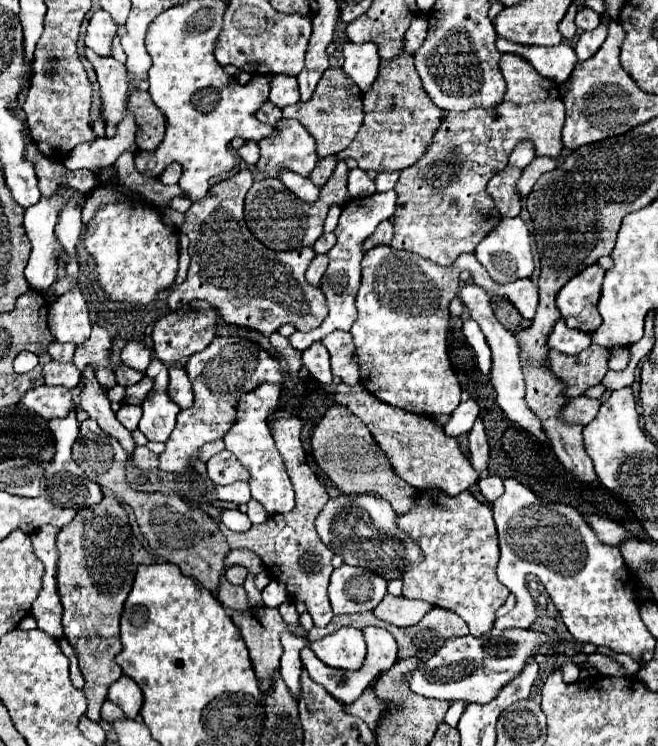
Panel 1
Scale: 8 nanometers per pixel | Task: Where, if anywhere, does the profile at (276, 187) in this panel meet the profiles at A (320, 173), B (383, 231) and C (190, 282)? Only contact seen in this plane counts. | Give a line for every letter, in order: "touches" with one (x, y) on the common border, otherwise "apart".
A: touches (330, 175)
B: apart
C: touches (254, 234)

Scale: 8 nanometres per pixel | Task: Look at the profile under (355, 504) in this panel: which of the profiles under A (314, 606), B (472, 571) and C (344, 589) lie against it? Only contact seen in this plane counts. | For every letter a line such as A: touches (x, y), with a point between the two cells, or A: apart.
A: touches (316, 530)
B: touches (413, 542)
C: touches (368, 569)

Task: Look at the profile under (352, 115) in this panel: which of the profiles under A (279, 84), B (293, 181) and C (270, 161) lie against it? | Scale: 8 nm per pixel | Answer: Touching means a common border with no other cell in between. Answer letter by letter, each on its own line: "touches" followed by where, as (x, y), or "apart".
A: touches (290, 104)
B: apart
C: touches (306, 131)

